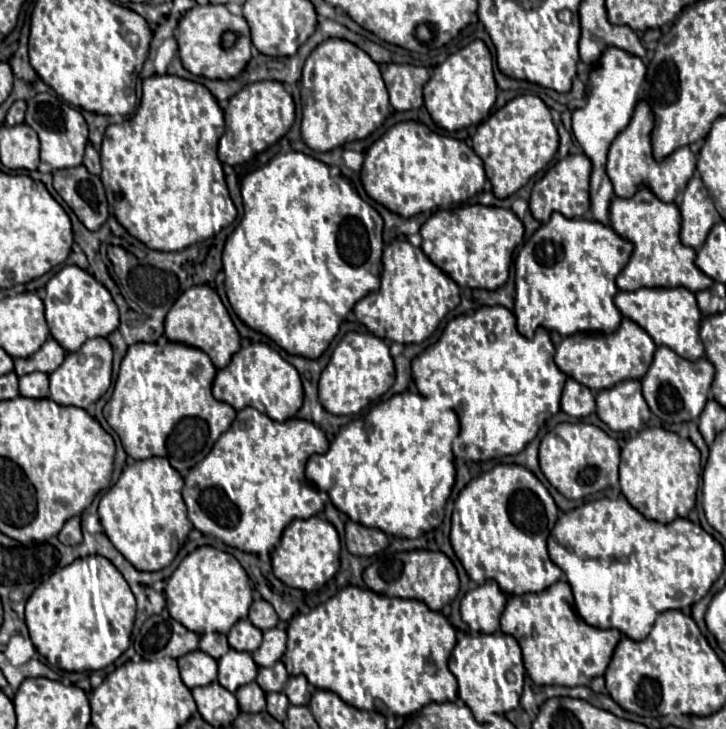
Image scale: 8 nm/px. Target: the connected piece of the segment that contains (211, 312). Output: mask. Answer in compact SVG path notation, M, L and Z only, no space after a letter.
M194 285L186 289L166 315L166 337L176 343L192 345L208 353L212 363L222 369L230 363L230 357L240 349L240 333L234 327L222 299L210 285Z

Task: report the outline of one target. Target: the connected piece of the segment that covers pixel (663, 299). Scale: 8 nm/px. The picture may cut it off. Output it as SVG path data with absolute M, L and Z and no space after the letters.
M642 287L636 291L618 291L616 295L616 307L620 313L638 323L652 339L656 345L666 345L674 349L680 357L686 359L698 359L704 355L704 343L700 339L700 319L702 313L696 303L696 295L688 291L686 287Z

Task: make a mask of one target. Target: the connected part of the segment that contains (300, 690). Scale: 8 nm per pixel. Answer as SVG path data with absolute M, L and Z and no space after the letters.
M304 675L290 677L284 685L284 695L292 705L308 705L310 703L310 685Z

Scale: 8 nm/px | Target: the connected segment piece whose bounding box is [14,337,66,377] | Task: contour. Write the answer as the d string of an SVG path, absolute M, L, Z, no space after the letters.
M48 337L48 341L28 359L14 359L14 367L18 377L32 373L32 371L42 371L42 373L52 373L62 361L64 361L66 351L60 347L60 343L54 337Z

